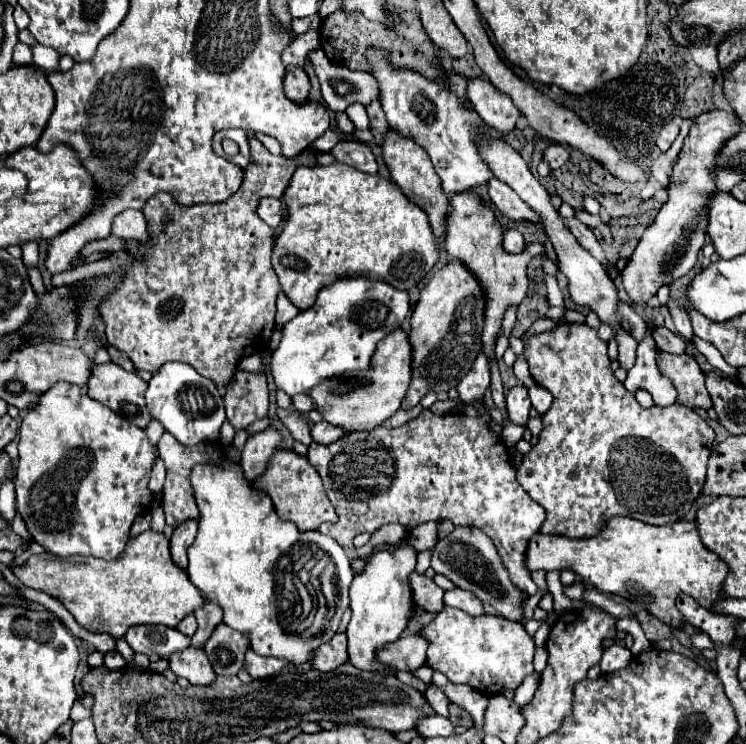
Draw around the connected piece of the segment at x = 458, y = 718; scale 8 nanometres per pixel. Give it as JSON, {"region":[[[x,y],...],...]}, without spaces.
{"region":[[[457,704],[449,706],[449,720],[453,722],[453,726],[463,726],[463,728],[471,728],[473,726],[471,716],[463,708],[459,708]]]}

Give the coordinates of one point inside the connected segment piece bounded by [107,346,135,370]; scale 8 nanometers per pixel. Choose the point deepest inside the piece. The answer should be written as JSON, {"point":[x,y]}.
{"point":[120,358]}

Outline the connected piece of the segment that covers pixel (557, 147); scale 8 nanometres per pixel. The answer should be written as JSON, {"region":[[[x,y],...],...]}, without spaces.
{"region":[[[551,144],[545,152],[543,152],[543,156],[549,160],[549,164],[551,164],[551,170],[557,170],[557,168],[561,168],[565,162],[569,162],[569,148],[565,148],[565,146],[561,146],[561,144]]]}

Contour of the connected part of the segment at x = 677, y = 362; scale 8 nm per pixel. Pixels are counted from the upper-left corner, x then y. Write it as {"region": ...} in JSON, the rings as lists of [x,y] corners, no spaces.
{"region":[[[659,352],[657,354],[657,366],[663,376],[667,376],[675,390],[677,390],[677,402],[681,406],[687,406],[691,410],[711,408],[711,398],[707,396],[707,388],[703,382],[703,372],[693,356],[689,354],[669,354]]]}

